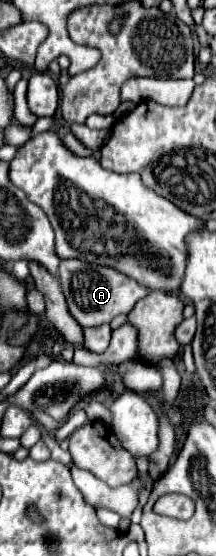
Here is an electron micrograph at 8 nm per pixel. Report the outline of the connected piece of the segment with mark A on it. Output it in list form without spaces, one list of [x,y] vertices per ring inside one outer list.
[[[75,258],[61,260],[59,280],[67,298],[67,308],[83,328],[109,324],[117,314],[127,314],[133,310],[133,306],[151,292],[147,286],[135,282],[135,278],[125,278],[125,274],[119,274],[119,270],[111,270],[109,266],[91,266],[89,262],[79,262]]]

